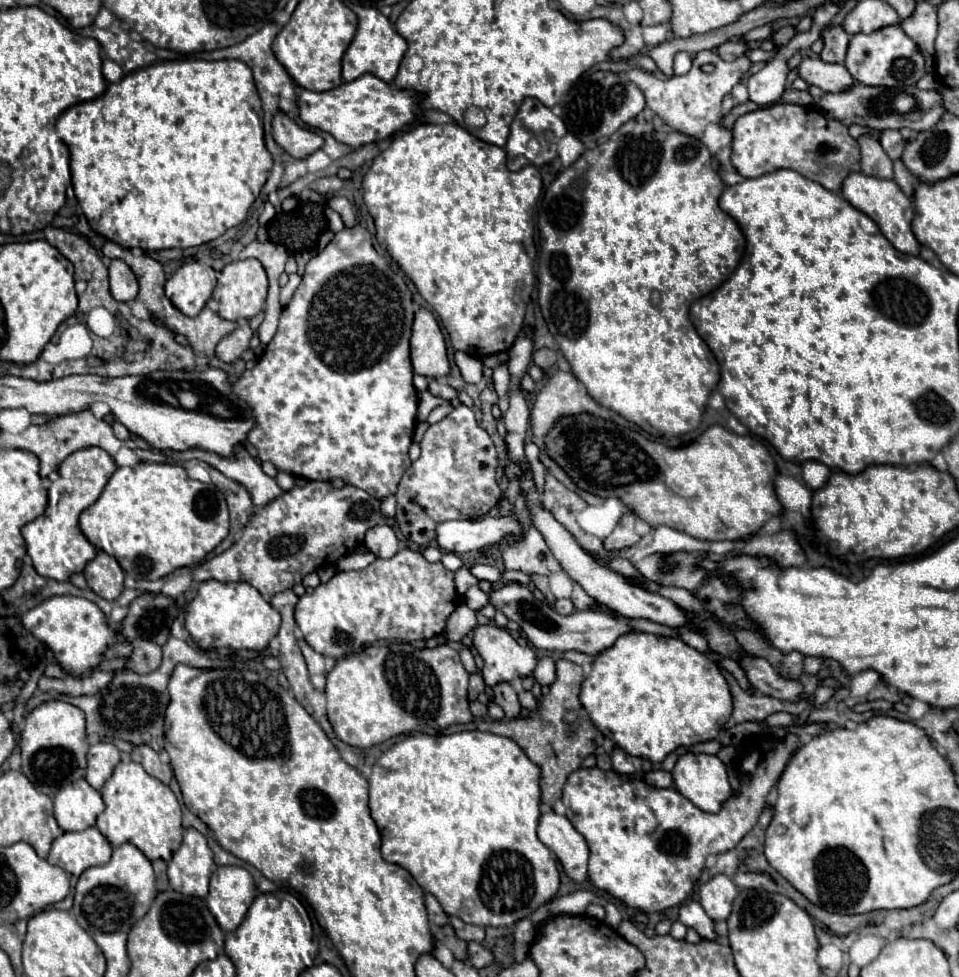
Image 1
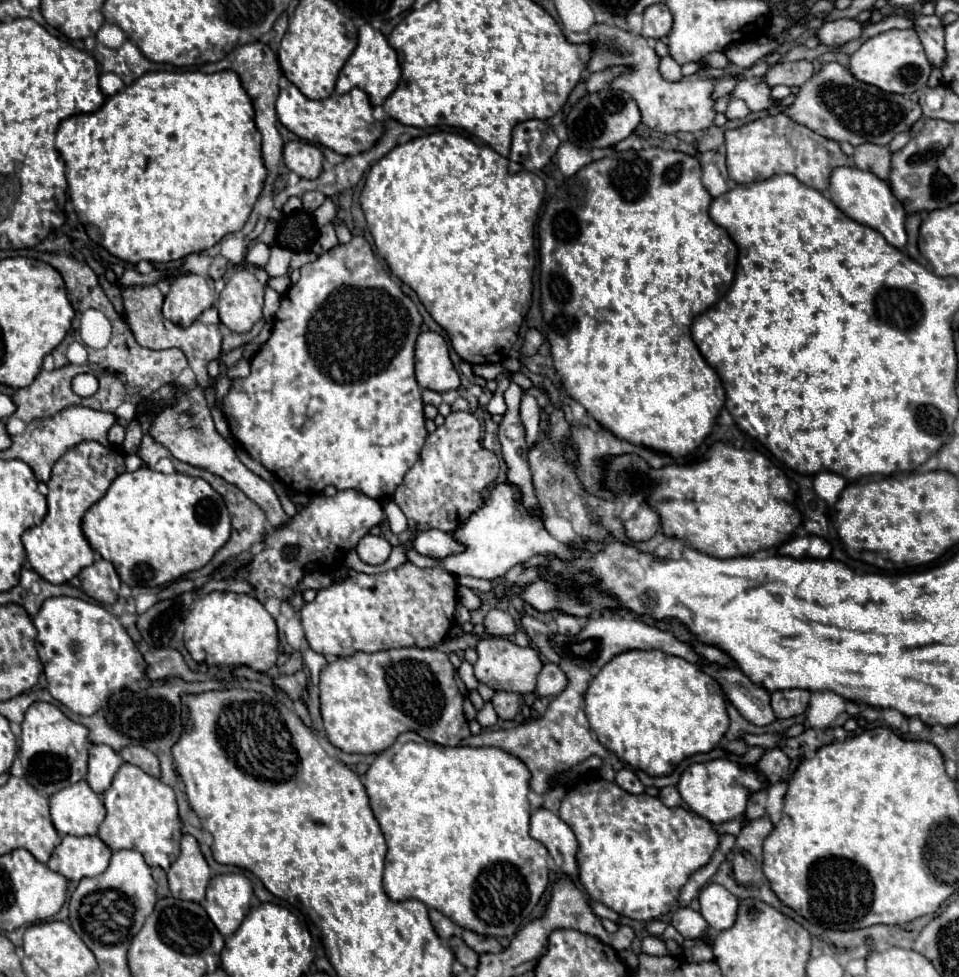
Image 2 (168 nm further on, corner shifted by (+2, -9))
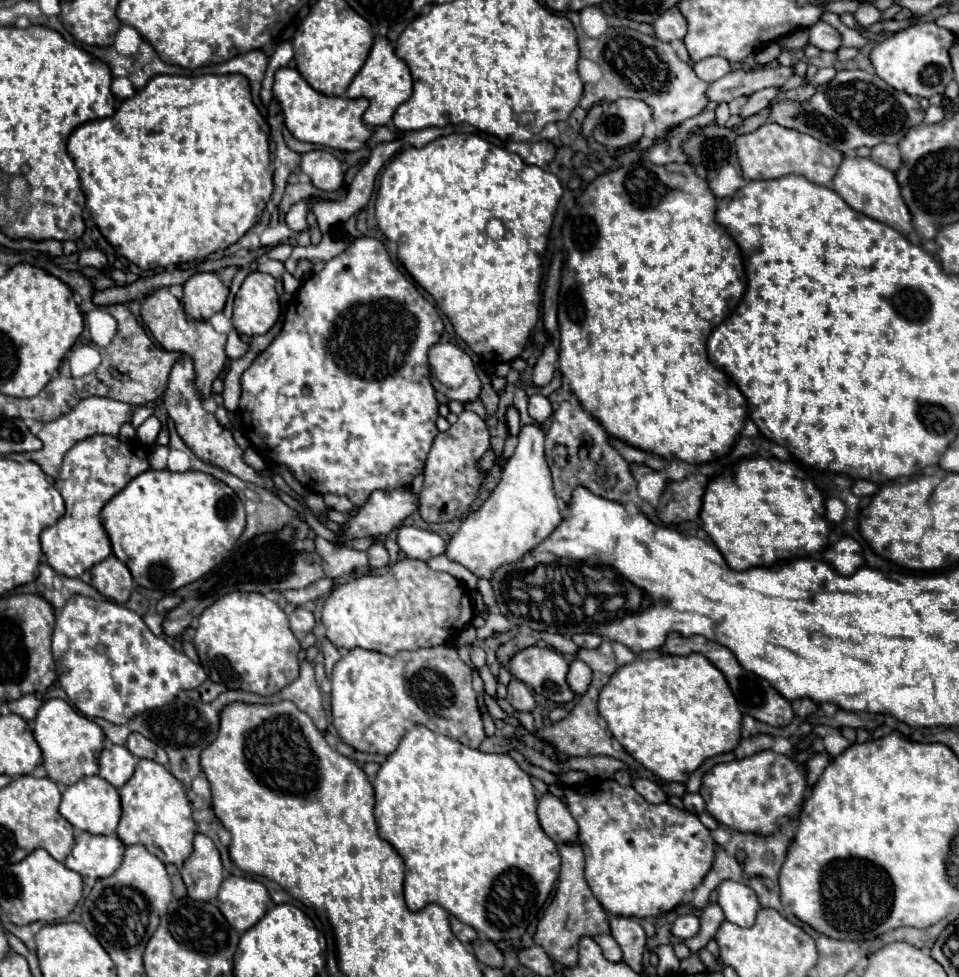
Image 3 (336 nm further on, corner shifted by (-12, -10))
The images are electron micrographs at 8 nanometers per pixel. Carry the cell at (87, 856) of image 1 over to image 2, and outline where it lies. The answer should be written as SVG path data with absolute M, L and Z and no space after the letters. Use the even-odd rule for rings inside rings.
M66 835L54 849L48 867L68 881L78 883L84 877L96 877L106 871L110 863L110 847L100 837L72 837Z

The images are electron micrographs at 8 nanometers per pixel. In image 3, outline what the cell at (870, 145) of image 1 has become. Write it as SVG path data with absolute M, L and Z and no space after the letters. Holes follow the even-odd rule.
M878 144L872 148L872 160L892 172L896 172L902 164L900 160L900 150L894 144Z

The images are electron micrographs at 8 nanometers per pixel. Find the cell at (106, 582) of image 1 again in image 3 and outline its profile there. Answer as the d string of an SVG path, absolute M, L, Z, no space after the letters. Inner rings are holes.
M110 554L100 564L92 566L92 586L108 600L118 604L128 602L132 592L132 576L124 562L120 562L114 554Z

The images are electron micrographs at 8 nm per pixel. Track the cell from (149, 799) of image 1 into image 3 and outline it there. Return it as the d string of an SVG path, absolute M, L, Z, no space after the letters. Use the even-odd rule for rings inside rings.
M142 758L134 776L118 792L122 800L122 818L116 830L118 838L126 846L142 844L164 864L174 864L180 868L182 862L192 854L192 840L196 834L192 806L182 784L162 764Z

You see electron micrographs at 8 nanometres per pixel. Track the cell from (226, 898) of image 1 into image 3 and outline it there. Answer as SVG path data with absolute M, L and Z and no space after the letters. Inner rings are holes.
M228 876L218 892L218 908L228 920L228 924L244 932L254 926L268 910L270 894L268 890L250 878Z

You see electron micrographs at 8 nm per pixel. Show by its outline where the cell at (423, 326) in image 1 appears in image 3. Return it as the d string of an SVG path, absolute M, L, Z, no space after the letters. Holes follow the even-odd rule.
M438 342L430 348L430 372L434 390L442 392L448 400L472 402L480 394L480 378L472 358L456 344Z

